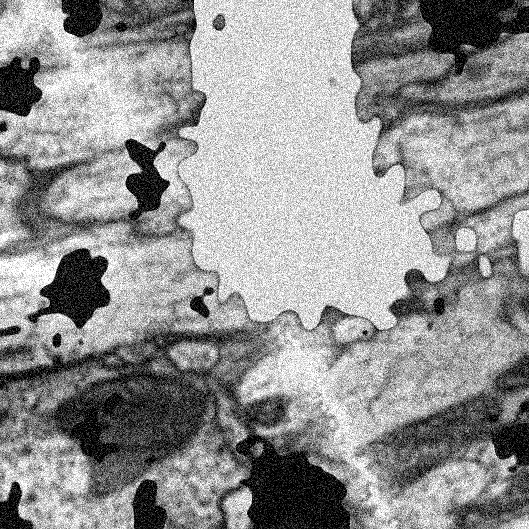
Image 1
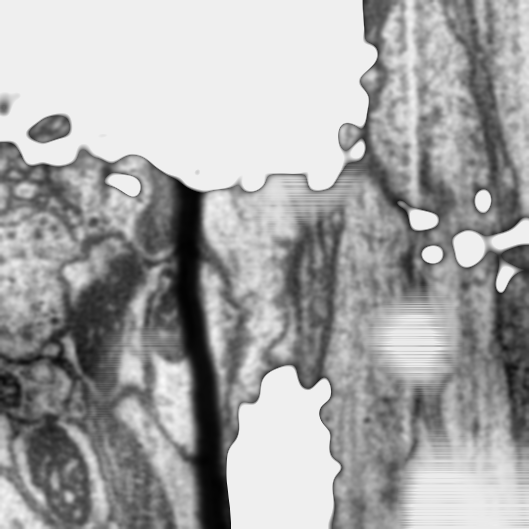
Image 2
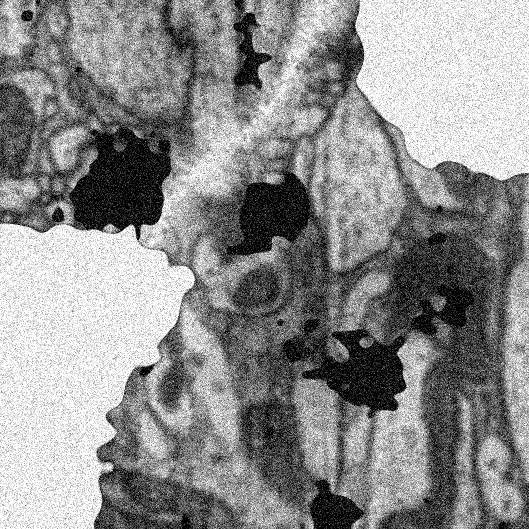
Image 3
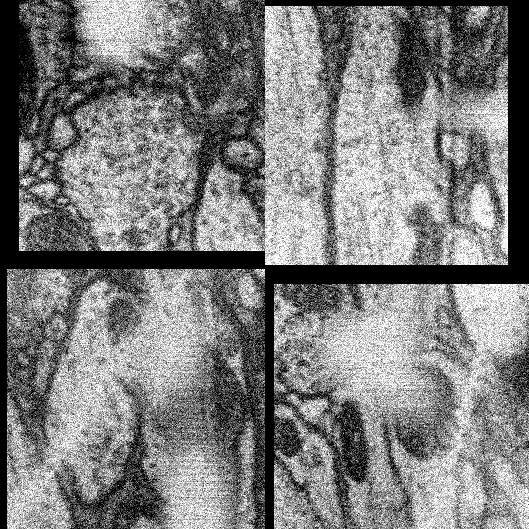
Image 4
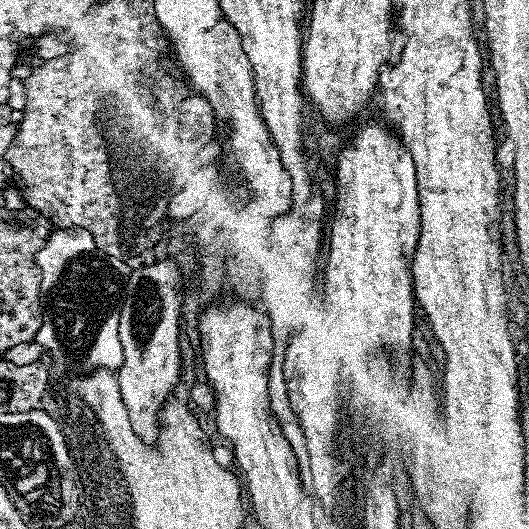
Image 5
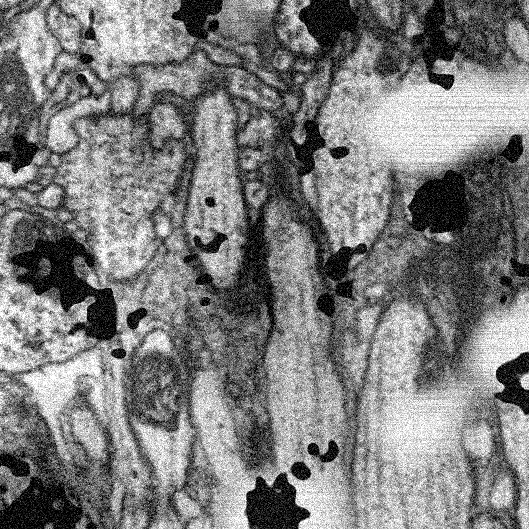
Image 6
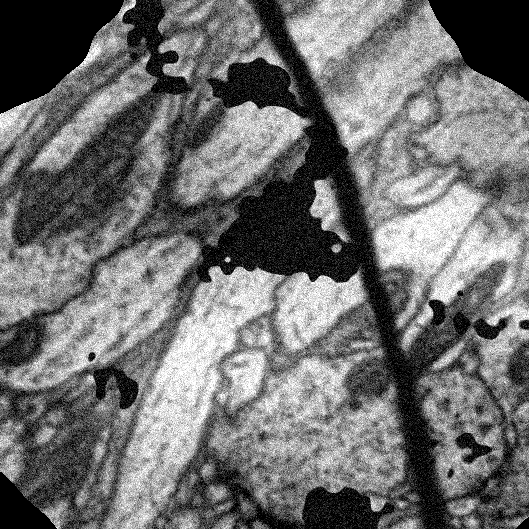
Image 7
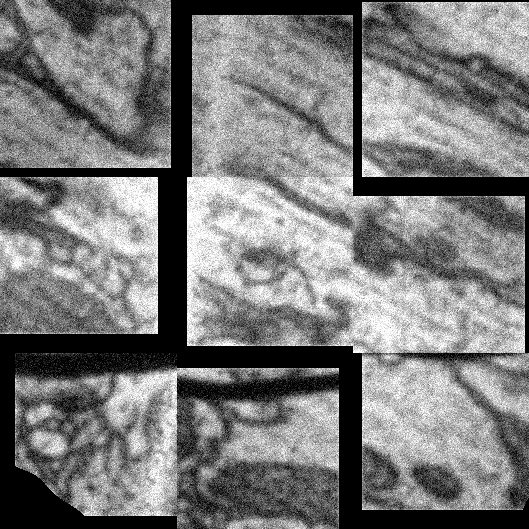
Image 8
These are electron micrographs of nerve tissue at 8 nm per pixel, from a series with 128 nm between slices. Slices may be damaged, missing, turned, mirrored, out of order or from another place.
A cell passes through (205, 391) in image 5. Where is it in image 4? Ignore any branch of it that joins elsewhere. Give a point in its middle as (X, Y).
(474, 501)

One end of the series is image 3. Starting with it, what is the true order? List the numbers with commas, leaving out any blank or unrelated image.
3, 6, 4, 7, 2, 5, 8, 1

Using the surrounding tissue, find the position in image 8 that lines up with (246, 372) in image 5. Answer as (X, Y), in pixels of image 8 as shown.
(348, 334)

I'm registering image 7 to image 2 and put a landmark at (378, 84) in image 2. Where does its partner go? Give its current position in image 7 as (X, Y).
(54, 296)

